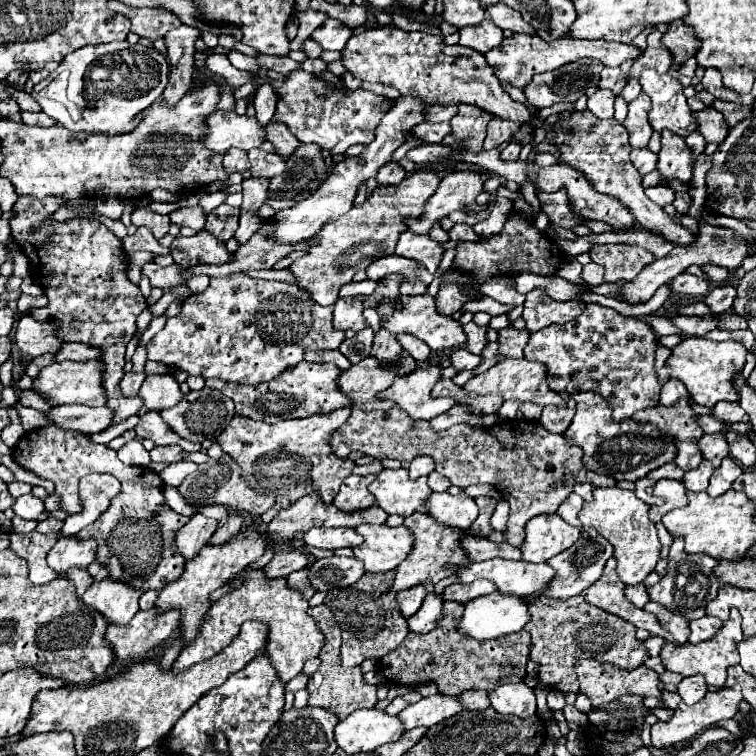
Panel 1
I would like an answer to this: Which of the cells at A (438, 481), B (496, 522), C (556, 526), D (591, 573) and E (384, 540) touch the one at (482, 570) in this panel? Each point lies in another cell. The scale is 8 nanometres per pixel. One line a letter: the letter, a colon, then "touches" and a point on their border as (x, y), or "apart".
A: apart
B: apart
C: touches (533, 562)
D: touches (552, 578)
E: apart

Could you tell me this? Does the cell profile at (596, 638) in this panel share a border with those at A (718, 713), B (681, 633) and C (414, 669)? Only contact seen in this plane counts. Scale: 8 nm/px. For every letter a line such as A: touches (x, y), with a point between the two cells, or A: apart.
A: apart
B: apart
C: touches (529, 641)

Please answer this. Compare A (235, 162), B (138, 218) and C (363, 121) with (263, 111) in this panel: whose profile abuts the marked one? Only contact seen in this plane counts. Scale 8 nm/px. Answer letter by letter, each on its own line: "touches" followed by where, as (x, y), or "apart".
A: apart
B: apart
C: touches (277, 101)

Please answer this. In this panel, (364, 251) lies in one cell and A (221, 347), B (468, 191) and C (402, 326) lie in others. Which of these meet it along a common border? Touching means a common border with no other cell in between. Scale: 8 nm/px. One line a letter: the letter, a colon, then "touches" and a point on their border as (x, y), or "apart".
A: touches (311, 296)
B: touches (424, 206)
C: apart

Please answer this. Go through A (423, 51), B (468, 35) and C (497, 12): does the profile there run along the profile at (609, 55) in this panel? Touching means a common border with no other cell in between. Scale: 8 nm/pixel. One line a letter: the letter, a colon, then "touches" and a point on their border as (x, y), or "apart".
A: touches (492, 69)
B: touches (494, 46)
C: touches (524, 33)

